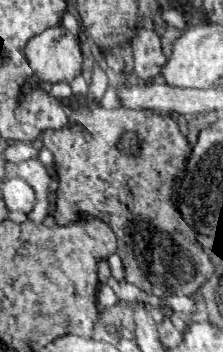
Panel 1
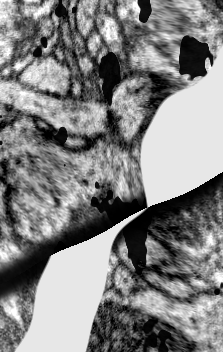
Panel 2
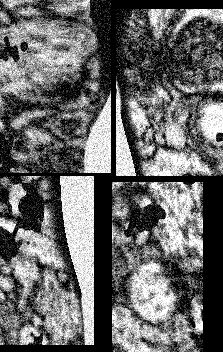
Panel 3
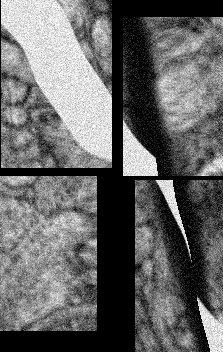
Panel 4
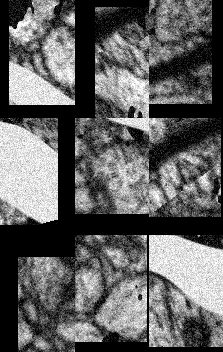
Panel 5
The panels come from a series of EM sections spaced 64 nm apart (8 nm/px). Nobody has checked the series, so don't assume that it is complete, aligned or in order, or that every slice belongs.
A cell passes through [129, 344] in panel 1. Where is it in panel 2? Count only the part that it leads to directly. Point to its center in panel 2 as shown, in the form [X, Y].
[123, 280]

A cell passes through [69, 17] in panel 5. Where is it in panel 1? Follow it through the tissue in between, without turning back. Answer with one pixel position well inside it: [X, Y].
[69, 21]

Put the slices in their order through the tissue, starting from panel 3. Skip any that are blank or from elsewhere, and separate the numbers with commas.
3, 2, 4, 5, 1

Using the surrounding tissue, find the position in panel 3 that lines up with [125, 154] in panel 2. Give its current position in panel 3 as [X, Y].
[153, 322]

